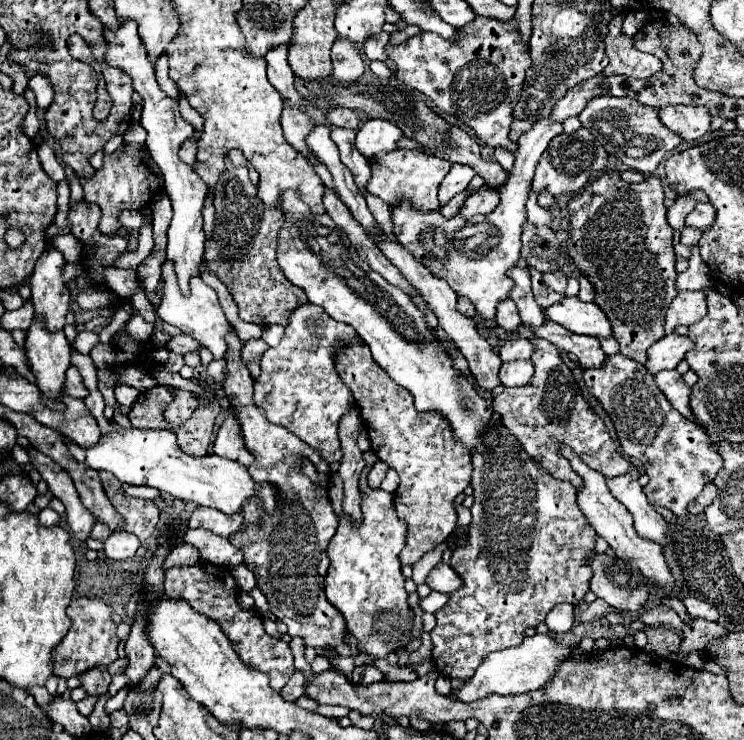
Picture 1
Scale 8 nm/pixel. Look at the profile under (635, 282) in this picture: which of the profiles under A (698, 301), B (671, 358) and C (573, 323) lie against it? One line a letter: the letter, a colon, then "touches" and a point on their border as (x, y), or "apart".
A: touches (666, 313)
B: touches (652, 345)
C: touches (606, 317)

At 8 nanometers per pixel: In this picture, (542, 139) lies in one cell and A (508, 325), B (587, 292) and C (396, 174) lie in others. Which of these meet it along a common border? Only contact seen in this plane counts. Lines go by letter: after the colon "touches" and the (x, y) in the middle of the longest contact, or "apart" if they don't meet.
A: touches (498, 306)
B: apart
C: touches (413, 207)

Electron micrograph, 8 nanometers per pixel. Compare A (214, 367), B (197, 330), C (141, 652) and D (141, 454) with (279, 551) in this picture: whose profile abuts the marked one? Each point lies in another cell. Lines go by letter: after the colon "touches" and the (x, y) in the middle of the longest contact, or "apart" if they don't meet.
A: touches (225, 372)
B: touches (227, 343)
C: apart
D: touches (256, 503)

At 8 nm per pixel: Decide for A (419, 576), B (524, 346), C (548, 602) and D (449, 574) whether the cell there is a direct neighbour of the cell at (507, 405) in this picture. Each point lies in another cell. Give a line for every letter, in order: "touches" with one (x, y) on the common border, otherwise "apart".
A: apart
B: touches (533, 348)
C: touches (536, 461)
D: apart

